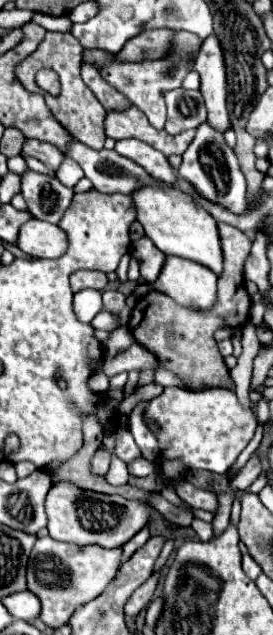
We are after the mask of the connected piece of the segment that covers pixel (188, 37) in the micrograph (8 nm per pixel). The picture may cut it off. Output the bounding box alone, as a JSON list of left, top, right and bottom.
[83,30,201,128]

